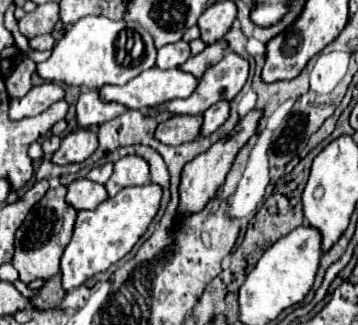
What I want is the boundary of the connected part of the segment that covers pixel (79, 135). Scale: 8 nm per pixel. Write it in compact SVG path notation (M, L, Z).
M79 128L69 132L61 140L61 148L53 154L55 164L69 164L69 162L83 162L87 160L97 148L97 134L89 128Z

